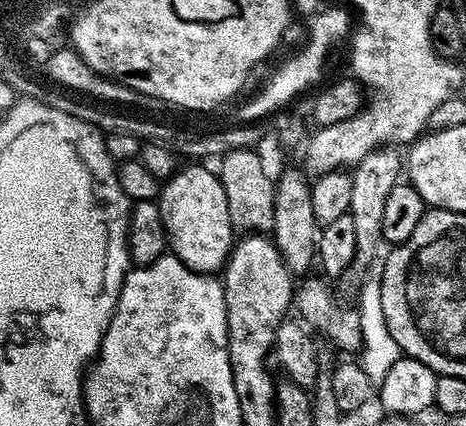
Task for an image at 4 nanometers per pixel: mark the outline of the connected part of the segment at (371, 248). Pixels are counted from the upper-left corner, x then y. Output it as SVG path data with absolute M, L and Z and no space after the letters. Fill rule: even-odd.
M387 144L368 152L364 160L360 160L352 170L352 204L349 214L356 228L356 252L352 264L346 270L345 281L358 282L366 274L366 269L374 262L378 254L378 245L383 245L382 225L384 224L384 200L392 193L392 188L399 185L400 171L404 166L404 158L397 154L393 145Z

